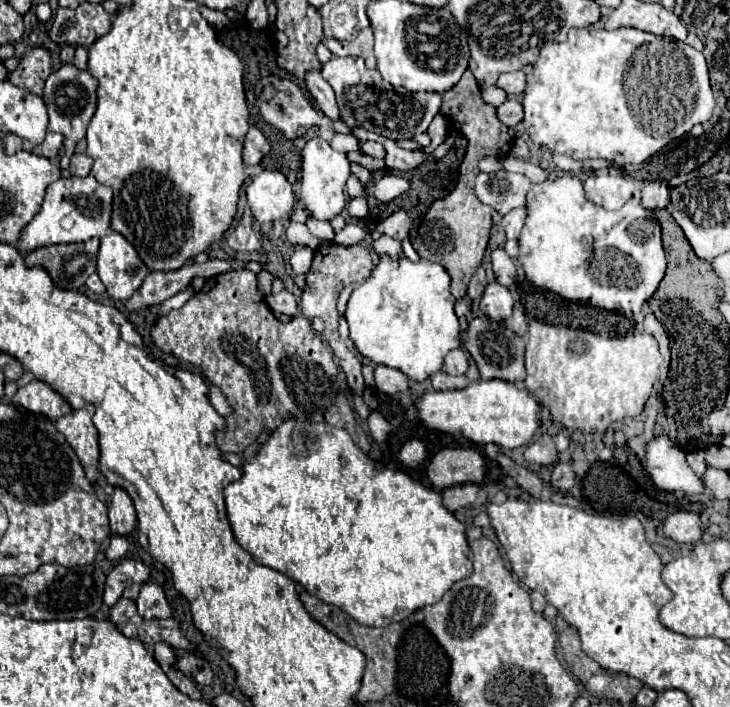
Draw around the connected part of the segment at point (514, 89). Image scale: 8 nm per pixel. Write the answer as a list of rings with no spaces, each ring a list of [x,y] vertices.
[[[524,71],[502,73],[496,85],[502,87],[510,97],[518,97],[518,95],[524,93],[524,87],[526,87],[526,75],[524,75]]]

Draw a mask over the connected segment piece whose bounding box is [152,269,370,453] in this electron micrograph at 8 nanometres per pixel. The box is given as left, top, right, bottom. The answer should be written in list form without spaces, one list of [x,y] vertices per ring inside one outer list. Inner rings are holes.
[[[240,269],[208,279],[202,291],[198,291],[196,297],[192,297],[182,309],[170,311],[168,315],[156,319],[152,327],[152,339],[164,353],[172,353],[174,357],[200,369],[204,377],[212,385],[220,387],[228,397],[230,405],[234,407],[234,415],[226,417],[226,435],[222,431],[216,433],[218,447],[224,453],[244,453],[248,445],[256,441],[262,429],[274,431],[280,421],[286,421],[288,417],[298,421],[330,423],[332,427],[342,427],[350,431],[350,437],[364,453],[370,451],[366,433],[356,423],[356,415],[350,409],[346,391],[338,383],[340,369],[338,365],[334,367],[334,359],[328,345],[314,333],[306,317],[292,317],[290,323],[278,321],[266,305],[264,297],[258,293],[256,273]]]

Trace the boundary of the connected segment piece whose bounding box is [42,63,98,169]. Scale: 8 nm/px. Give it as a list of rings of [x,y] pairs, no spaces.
[[[72,63],[62,65],[58,71],[54,71],[46,79],[46,87],[44,87],[42,99],[44,99],[46,109],[48,109],[48,115],[50,115],[48,131],[54,131],[54,133],[62,133],[64,135],[66,155],[60,159],[60,167],[62,169],[68,169],[70,155],[74,153],[76,143],[80,139],[84,139],[84,135],[86,135],[88,123],[90,123],[90,119],[92,119],[92,115],[96,111],[96,89],[98,89],[98,81],[88,71],[82,71],[76,65],[72,65]]]

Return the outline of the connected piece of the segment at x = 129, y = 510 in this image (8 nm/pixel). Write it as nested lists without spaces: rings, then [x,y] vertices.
[[[114,489],[112,501],[110,501],[110,531],[112,535],[128,537],[136,527],[136,511],[132,505],[132,499],[122,489]]]

